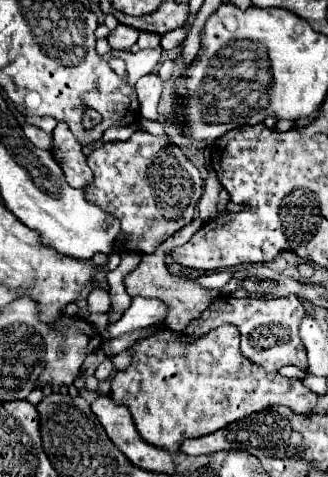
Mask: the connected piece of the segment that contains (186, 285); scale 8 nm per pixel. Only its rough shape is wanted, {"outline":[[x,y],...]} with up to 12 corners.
{"outline":[[194,218],[124,278],[126,292],[160,298],[166,326],[184,332],[220,290],[172,276],[165,256],[204,222]]}

